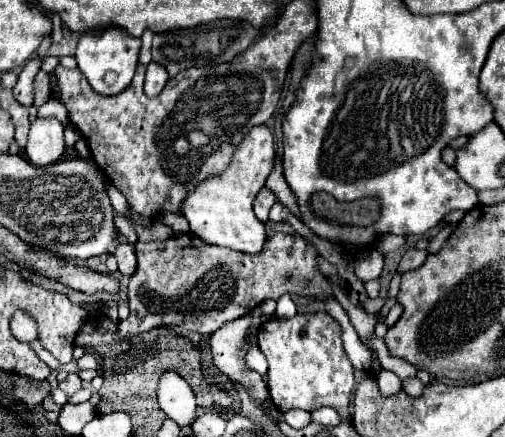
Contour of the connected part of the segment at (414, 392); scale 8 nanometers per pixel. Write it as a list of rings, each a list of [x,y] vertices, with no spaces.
[[[412,376],[412,378],[402,380],[402,388],[404,388],[406,392],[410,392],[410,396],[420,396],[420,392],[424,390],[424,384],[422,384],[416,376]]]

